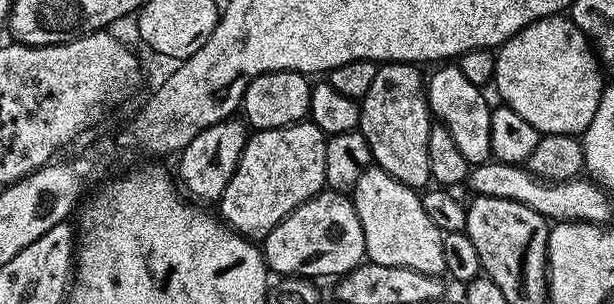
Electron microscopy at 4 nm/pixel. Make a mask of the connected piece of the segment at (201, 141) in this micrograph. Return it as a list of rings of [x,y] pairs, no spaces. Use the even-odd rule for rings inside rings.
[[[232,116],[226,121],[207,127],[207,131],[199,131],[199,135],[195,135],[195,139],[191,139],[191,143],[187,143],[187,147],[181,150],[176,158],[176,161],[178,160],[176,176],[179,178],[180,188],[194,202],[220,202],[223,191],[227,183],[231,183],[231,175],[235,175],[235,167],[245,150],[247,140],[245,129],[247,130],[246,122]]]

